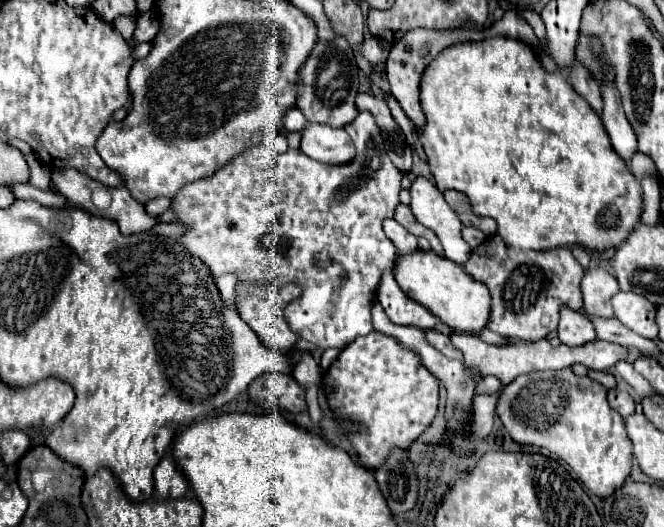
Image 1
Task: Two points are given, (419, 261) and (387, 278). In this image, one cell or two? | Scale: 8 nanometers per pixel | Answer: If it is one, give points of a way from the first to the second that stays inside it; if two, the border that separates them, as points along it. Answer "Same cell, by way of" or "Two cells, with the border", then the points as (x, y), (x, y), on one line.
Two cells, with the border (393, 271), (400, 288), (410, 298), (416, 300), (434, 316), (437, 316), (439, 321)

